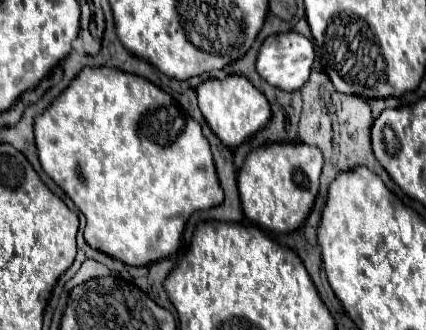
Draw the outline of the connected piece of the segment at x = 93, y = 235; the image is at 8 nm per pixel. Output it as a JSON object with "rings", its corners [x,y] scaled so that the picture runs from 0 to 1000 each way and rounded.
{"rings":[[[195,206],[124,315],[82,358],[82,436],[106,527],[200,648],[204,739],[303,806],[345,806],[411,770],[444,655],[523,606],[472,382],[359,248],[270,206]]]}

